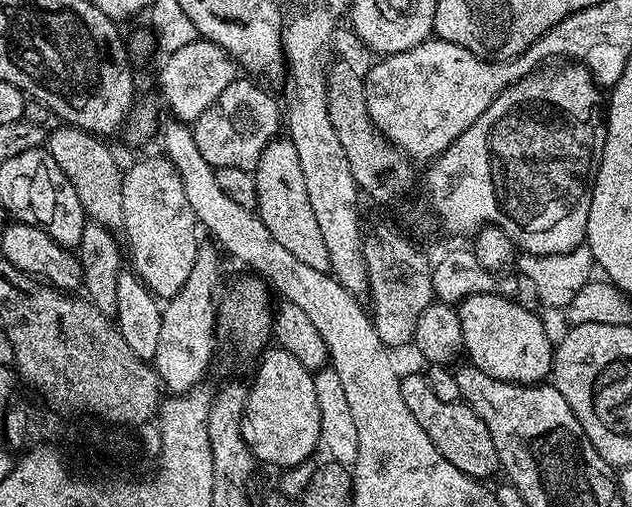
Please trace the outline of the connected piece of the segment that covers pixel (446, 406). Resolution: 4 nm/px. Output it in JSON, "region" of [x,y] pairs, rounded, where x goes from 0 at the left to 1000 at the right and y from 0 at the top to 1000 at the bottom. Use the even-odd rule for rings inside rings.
{"region":[[[638,738],[634,751],[633,775],[639,783],[639,799],[646,799],[646,809],[652,822],[658,822],[665,846],[677,854],[684,878],[690,878],[690,886],[696,886],[696,893],[703,893],[703,901],[709,901],[709,909],[715,909],[715,917],[722,917],[722,925],[728,925],[736,937],[758,949],[774,947],[774,937],[780,929],[786,931],[790,917],[785,878],[778,878],[778,854],[772,854],[772,838],[766,838],[766,830],[753,822],[750,809],[733,793],[696,791],[672,738]]]}

